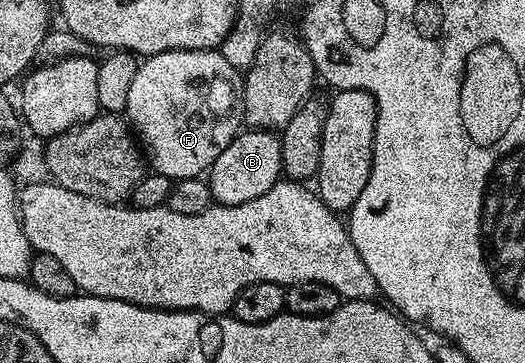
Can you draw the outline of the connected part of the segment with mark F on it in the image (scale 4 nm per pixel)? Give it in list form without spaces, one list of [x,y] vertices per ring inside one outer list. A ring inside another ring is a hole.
[[[172,50],[148,55],[137,67],[124,108],[148,165],[156,173],[174,180],[202,177],[219,152],[223,152],[223,148],[227,148],[242,129],[243,118],[239,113],[242,89],[242,75],[227,64],[217,50]]]

